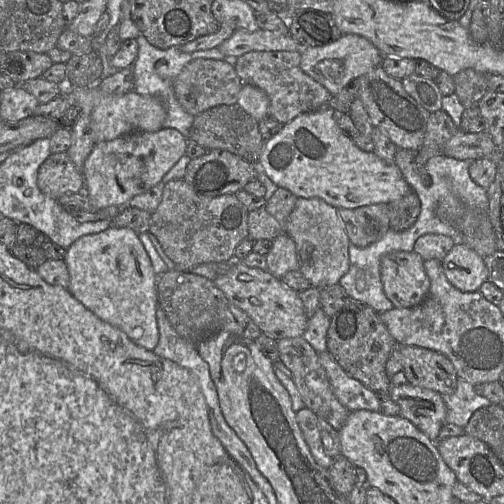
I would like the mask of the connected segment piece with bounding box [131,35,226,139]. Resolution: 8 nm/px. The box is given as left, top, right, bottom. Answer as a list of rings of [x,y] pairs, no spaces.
[[[143,35],[139,36],[136,41],[138,43],[138,56],[131,66],[134,77],[133,91],[140,95],[149,95],[158,98],[167,112],[163,128],[174,128],[188,139],[194,116],[187,113],[177,100],[173,88],[173,80],[189,62],[195,59],[224,60],[226,57],[218,48],[184,53],[180,51],[179,47],[170,47],[165,50],[158,49],[152,46]]]

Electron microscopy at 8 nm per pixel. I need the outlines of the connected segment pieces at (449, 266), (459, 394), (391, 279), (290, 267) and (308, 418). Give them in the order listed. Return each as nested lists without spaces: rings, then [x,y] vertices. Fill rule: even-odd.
[[[456,242],[442,260],[448,281],[462,292],[476,292],[487,281],[484,259],[462,242]]]
[[[459,377],[456,390],[452,394],[442,394],[442,398],[446,406],[445,422],[463,428],[476,410],[492,404],[489,399],[478,395],[471,383]]]
[[[414,251],[384,254],[380,261],[380,274],[384,293],[395,308],[419,305],[429,292],[430,280],[424,260]]]
[[[282,233],[272,240],[272,247],[266,255],[267,271],[278,279],[287,272],[299,270],[294,240]]]
[[[304,407],[296,413],[296,421],[316,463],[325,469],[330,469],[334,459],[324,450],[320,420],[316,414]]]

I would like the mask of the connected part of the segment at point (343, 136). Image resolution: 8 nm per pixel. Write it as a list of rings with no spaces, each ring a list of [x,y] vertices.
[[[327,106],[326,110],[303,113],[284,124],[277,134],[265,142],[256,165],[259,165],[278,187],[289,190],[298,198],[321,198],[336,209],[390,203],[414,192],[395,163],[388,164],[374,152],[358,148],[352,138],[337,125],[334,112],[333,108]]]

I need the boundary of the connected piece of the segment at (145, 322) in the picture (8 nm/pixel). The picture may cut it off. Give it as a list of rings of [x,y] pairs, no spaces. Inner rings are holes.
[[[110,226],[102,232],[82,236],[66,249],[63,260],[70,275],[68,290],[82,305],[123,331],[136,345],[147,350],[156,347],[157,274],[136,232]]]

